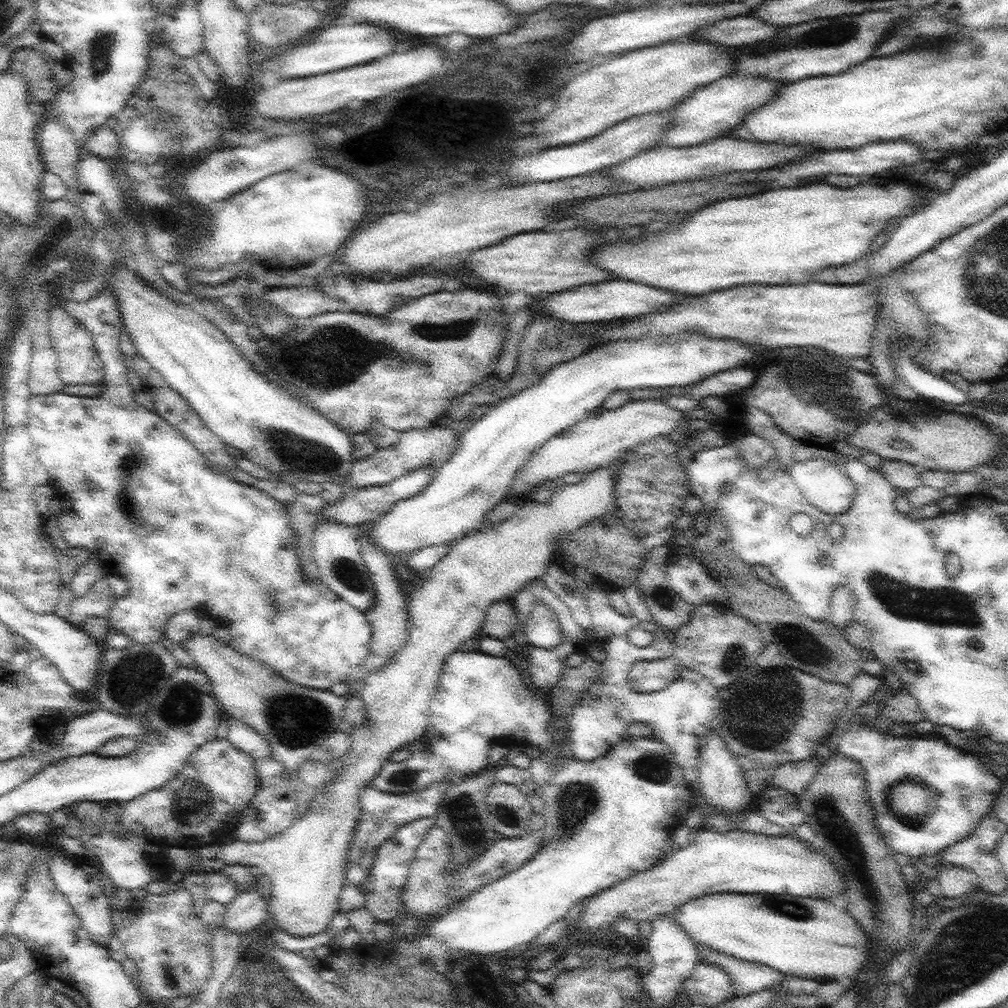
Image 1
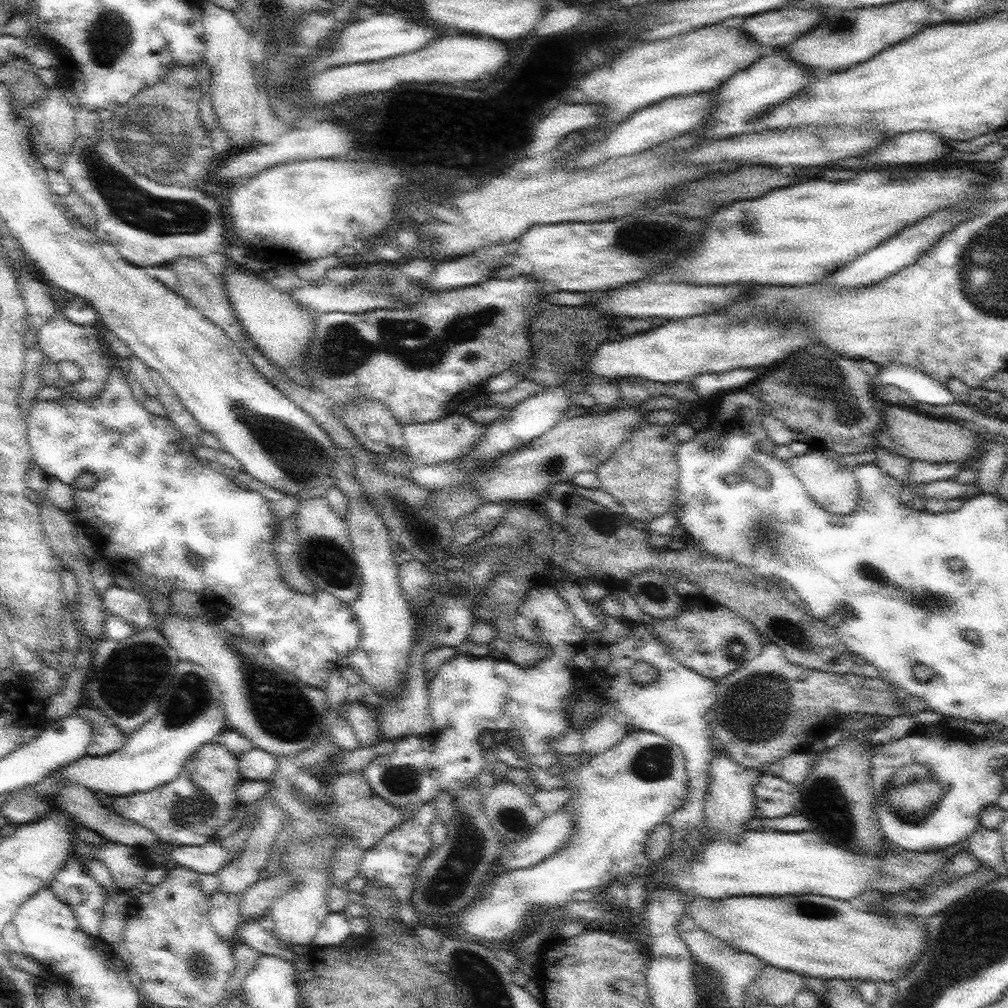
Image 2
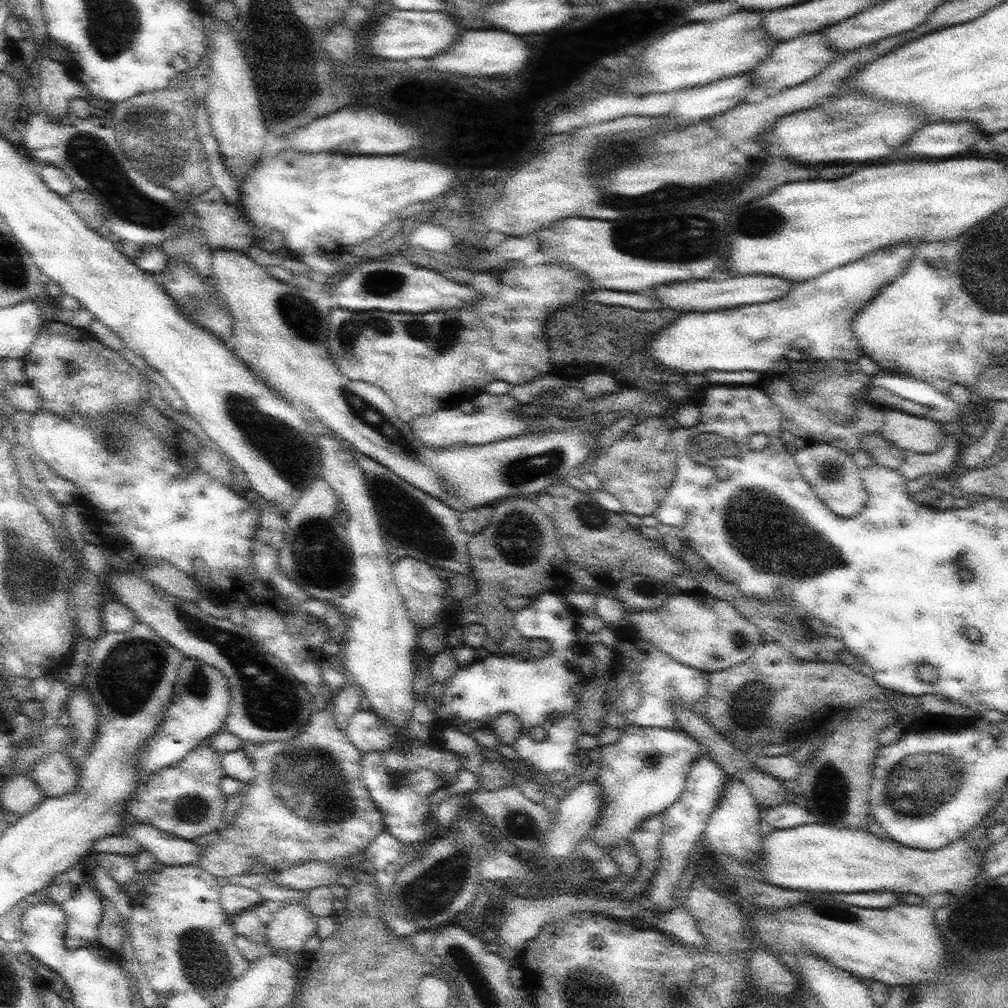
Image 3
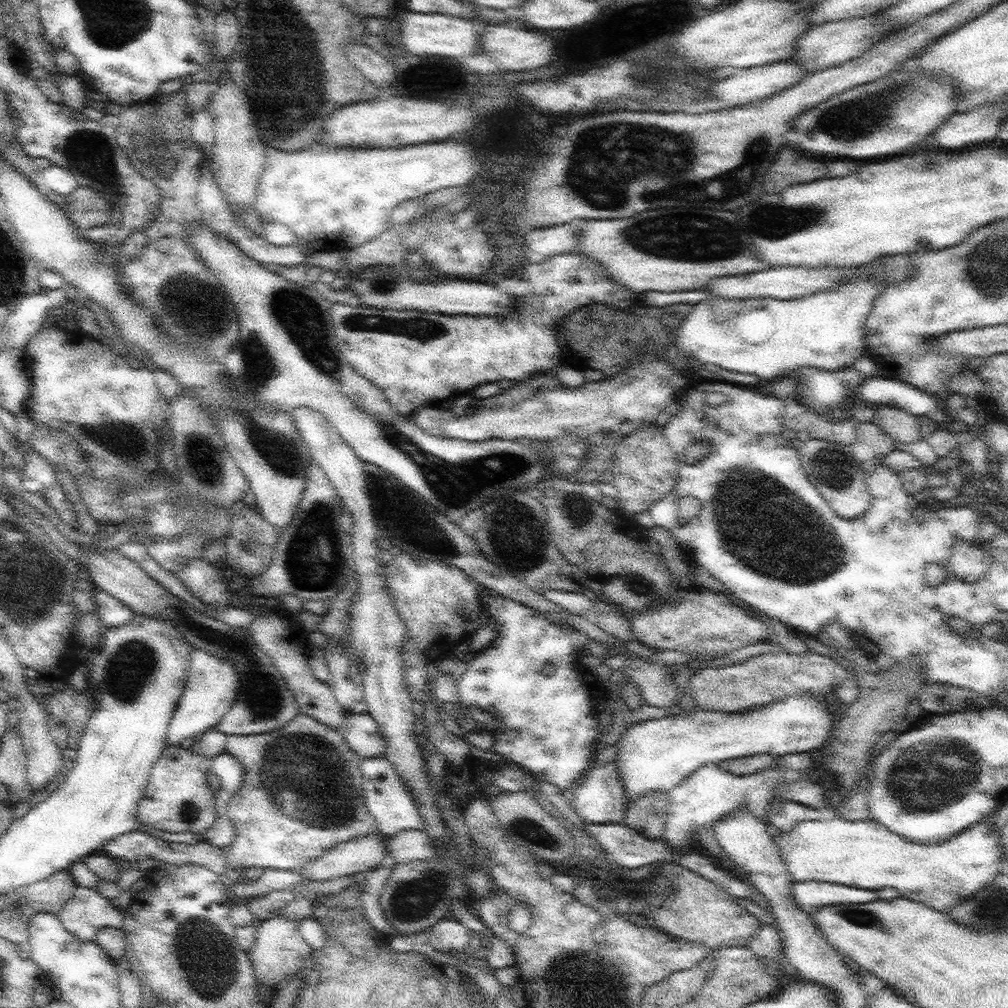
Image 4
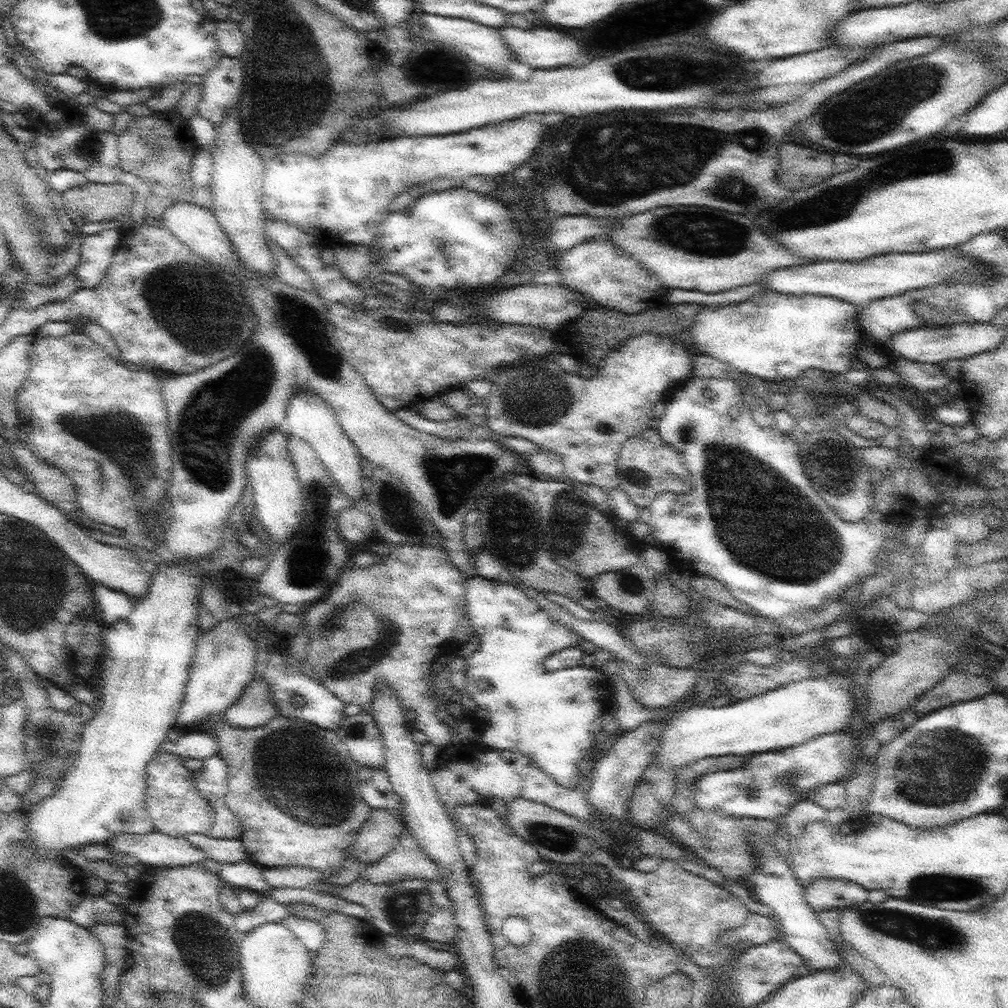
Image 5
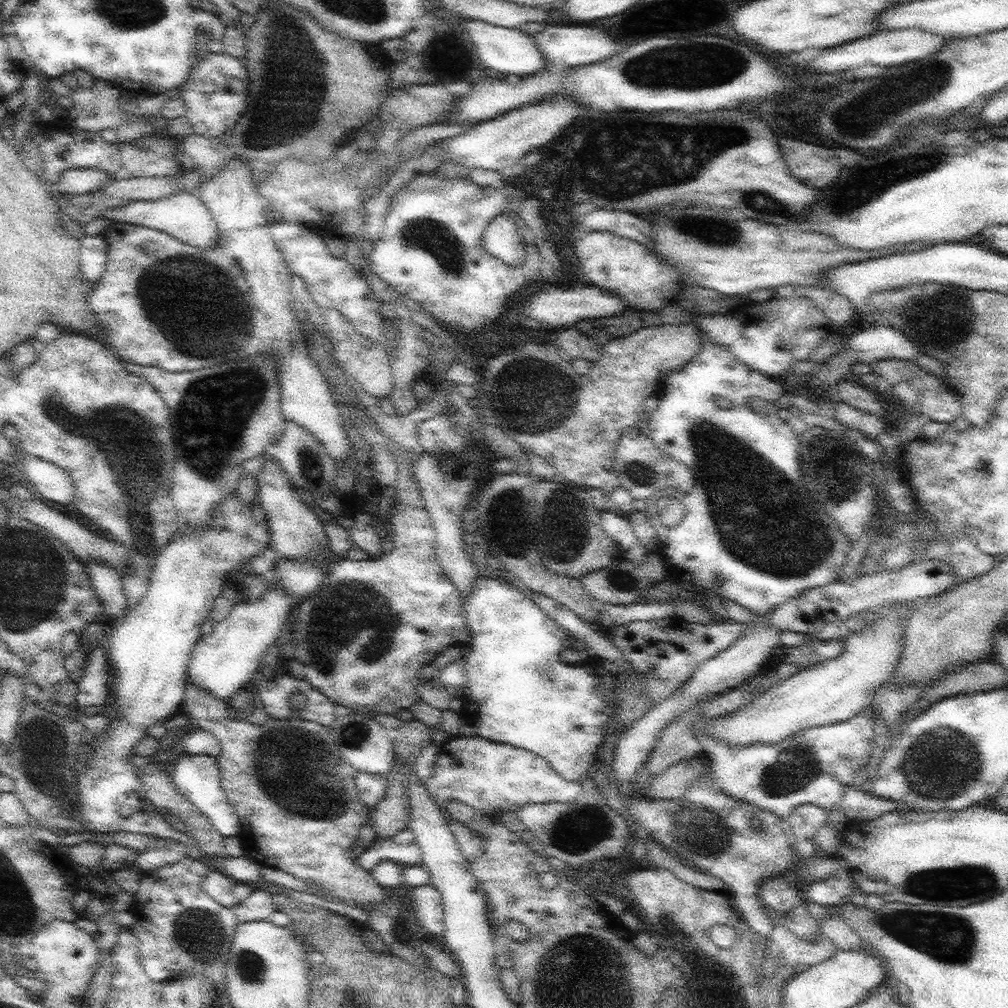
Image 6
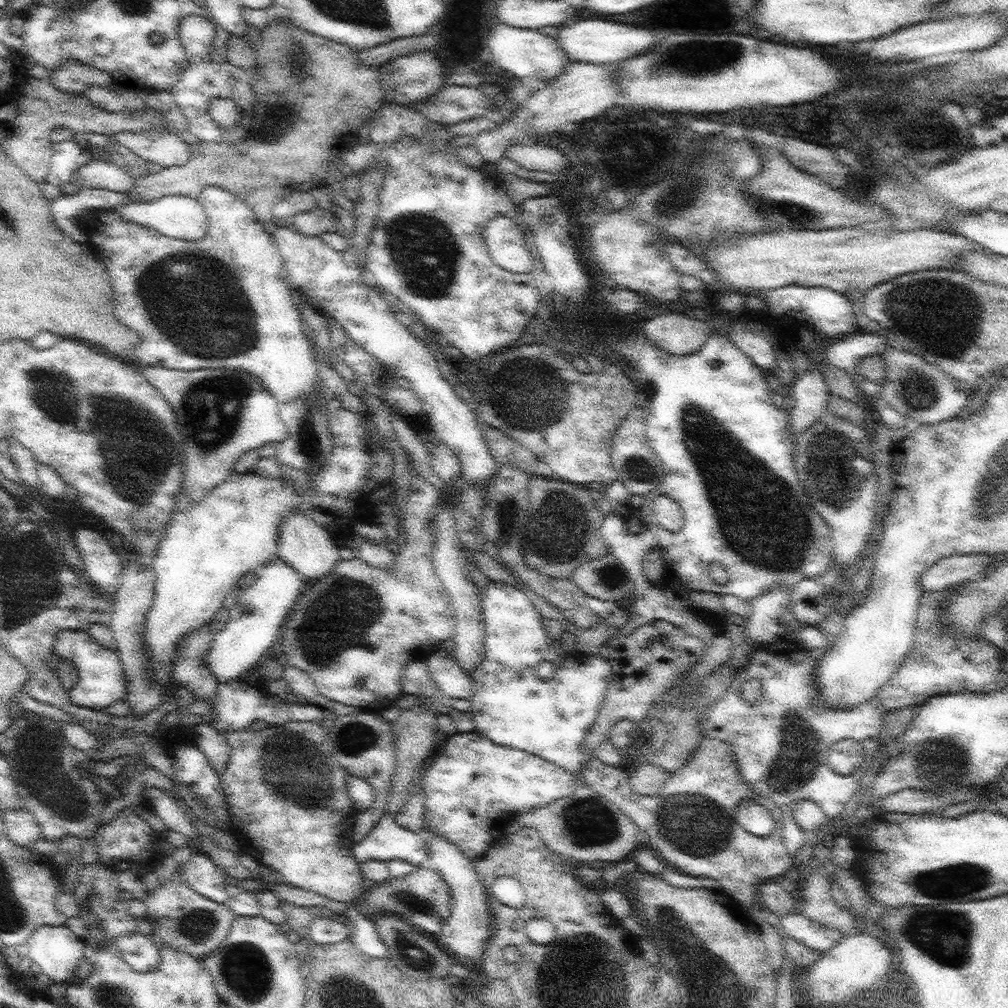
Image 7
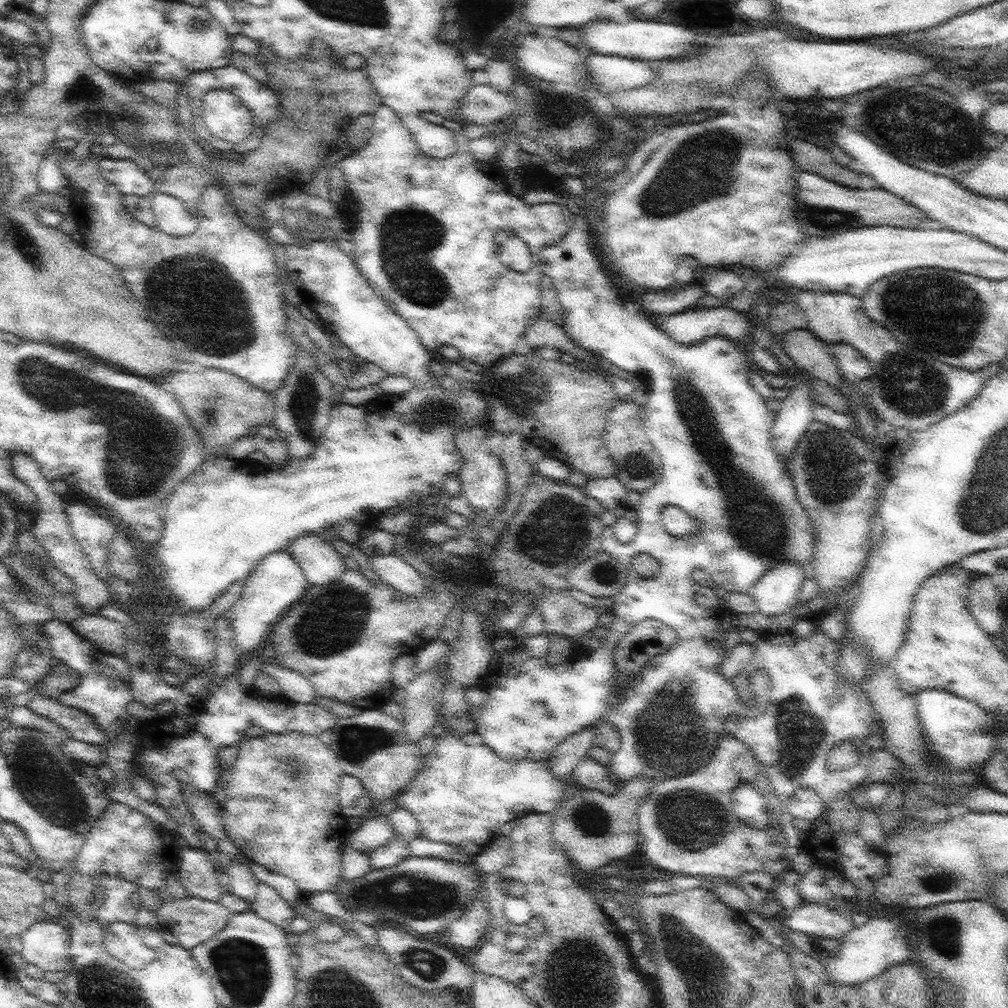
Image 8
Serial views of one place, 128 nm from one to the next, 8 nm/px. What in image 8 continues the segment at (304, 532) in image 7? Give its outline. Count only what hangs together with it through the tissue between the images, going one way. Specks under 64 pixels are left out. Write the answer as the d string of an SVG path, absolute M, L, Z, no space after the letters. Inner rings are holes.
M305 534L293 540L286 549L293 554L292 558L298 562L303 576L310 584L314 584L314 586L332 584L344 577L344 569L346 569L344 558L334 549L331 541L324 540L313 534Z

